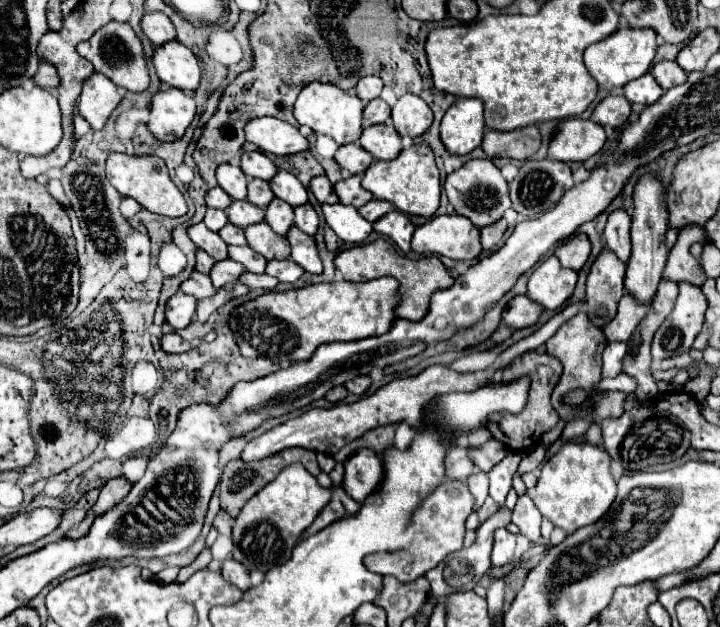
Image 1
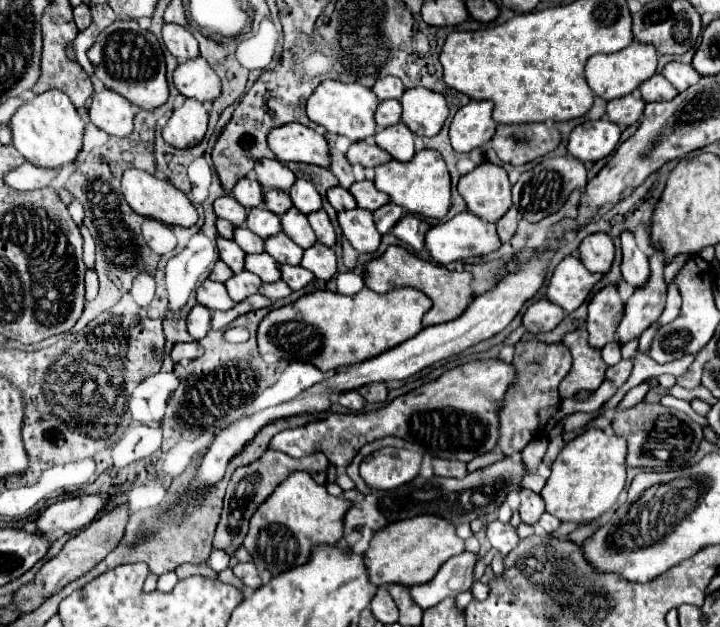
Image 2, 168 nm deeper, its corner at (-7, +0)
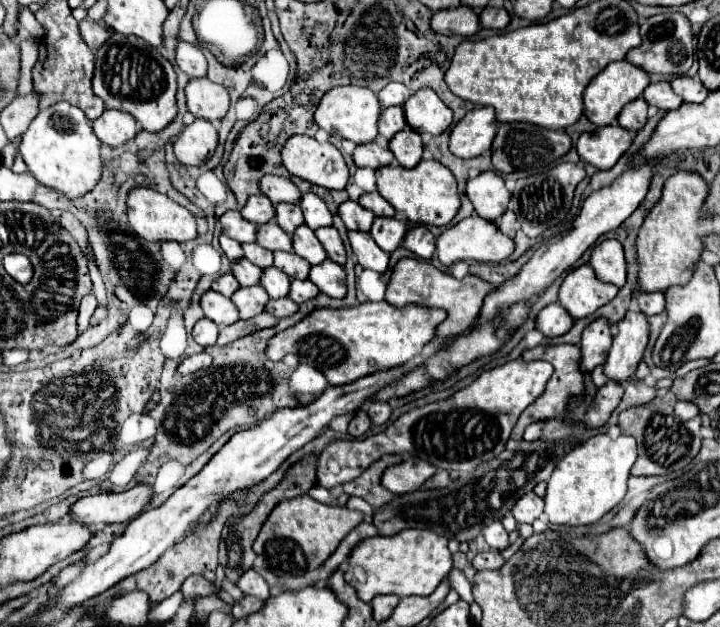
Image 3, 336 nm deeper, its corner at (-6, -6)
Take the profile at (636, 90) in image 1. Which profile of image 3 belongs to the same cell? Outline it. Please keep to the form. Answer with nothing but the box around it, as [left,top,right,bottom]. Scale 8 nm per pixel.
[643,82,683,110]

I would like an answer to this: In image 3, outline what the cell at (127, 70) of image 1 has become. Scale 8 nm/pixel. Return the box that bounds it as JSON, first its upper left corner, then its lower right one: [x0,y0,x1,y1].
[93,34,177,132]

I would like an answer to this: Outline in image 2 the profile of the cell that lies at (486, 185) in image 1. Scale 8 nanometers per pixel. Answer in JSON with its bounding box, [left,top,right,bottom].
[458,162,512,222]

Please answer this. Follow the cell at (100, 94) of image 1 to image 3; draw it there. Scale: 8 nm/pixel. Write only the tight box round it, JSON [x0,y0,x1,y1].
[93,110,137,148]

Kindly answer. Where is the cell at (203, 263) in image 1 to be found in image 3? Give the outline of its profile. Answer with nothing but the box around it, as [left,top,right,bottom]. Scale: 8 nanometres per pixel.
[213,272,241,296]

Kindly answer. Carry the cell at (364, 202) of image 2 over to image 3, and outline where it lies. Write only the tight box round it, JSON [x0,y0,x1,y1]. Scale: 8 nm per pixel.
[359,192,395,216]

